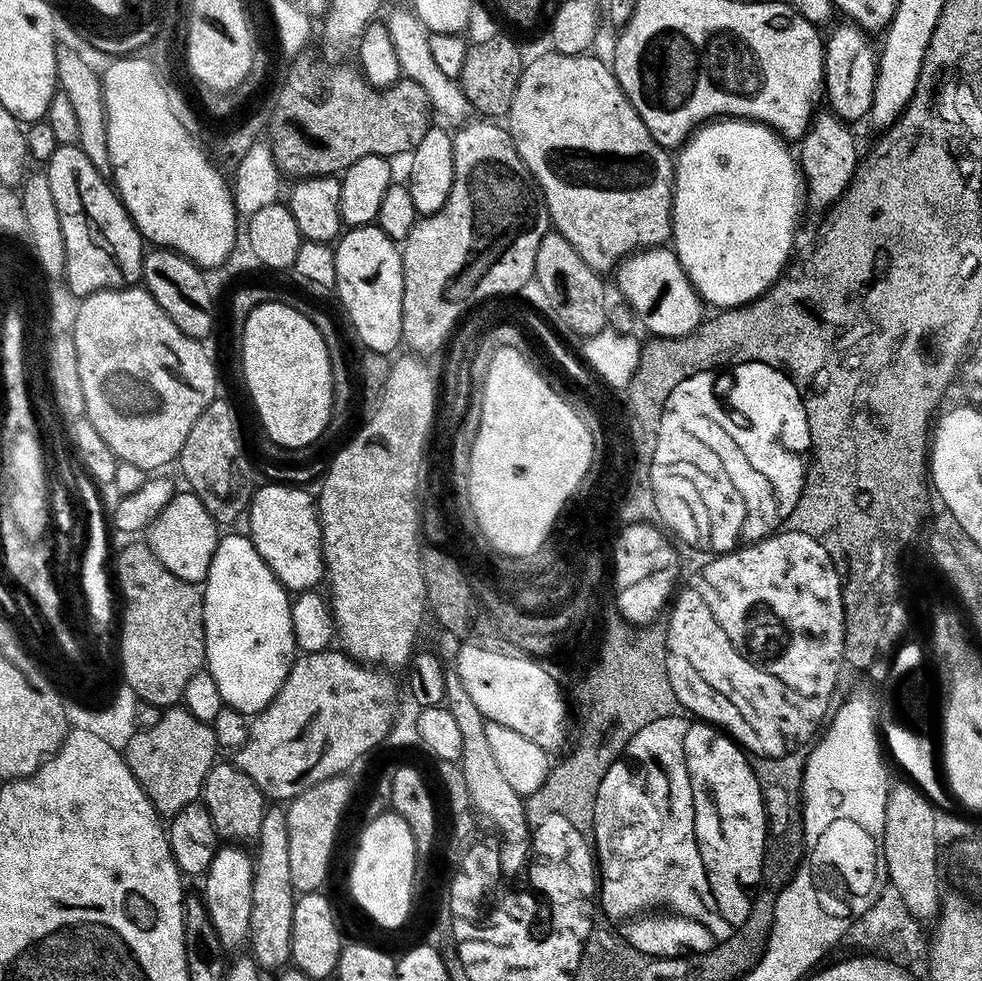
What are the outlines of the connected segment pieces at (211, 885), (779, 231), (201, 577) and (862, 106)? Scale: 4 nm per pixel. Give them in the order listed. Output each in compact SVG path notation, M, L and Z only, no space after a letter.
M240 846L217 847L208 871L202 877L204 892L202 899L209 922L225 949L236 948L250 936L250 902L252 901L252 879L254 878L253 853L243 852Z
M717 118L692 133L690 139L679 149L674 160L674 179L672 182L672 235L671 247L676 247L675 259L680 261L688 280L696 288L697 294L705 305L713 304L713 309L738 308L761 296L764 291L776 283L778 277L785 271L792 252L792 239L796 236L796 215L799 214L799 204L802 204L802 173L798 167L795 155L788 153L789 145L777 136L765 124L757 124L754 120L739 118Z
M191 490L177 491L171 502L157 514L146 532L146 543L153 554L178 578L187 584L203 585L222 535L217 520L206 510L204 503Z
M850 22L843 23L825 39L824 87L827 107L841 120L853 122L863 116L865 119L871 113L878 58L875 49L869 47L869 37L864 30Z

